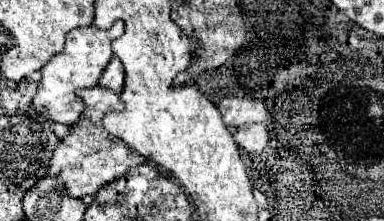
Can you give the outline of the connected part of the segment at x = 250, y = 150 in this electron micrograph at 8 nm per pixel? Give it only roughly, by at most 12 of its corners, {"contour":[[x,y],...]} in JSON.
{"contour":[[248,124],[234,132],[246,154],[262,154],[270,142],[264,124]]}

